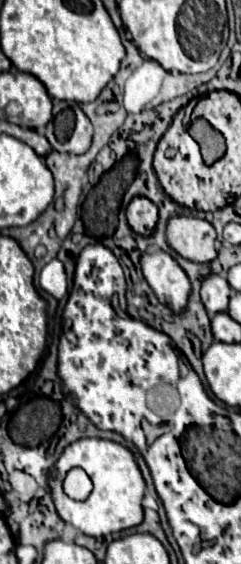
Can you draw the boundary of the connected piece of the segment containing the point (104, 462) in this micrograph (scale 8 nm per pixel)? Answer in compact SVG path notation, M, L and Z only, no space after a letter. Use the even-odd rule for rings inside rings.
M108 439L74 441L72 445L68 445L68 449L64 449L60 461L56 463L56 469L52 471L52 495L54 495L60 517L66 523L74 525L78 531L82 531L84 535L90 535L96 539L124 531L124 529L138 527L142 523L144 489L146 489L146 483L142 479L142 473L136 465L134 455L124 445L108 441ZM74 467L82 467L94 483L94 491L86 501L74 501L62 489L62 481L66 473Z

